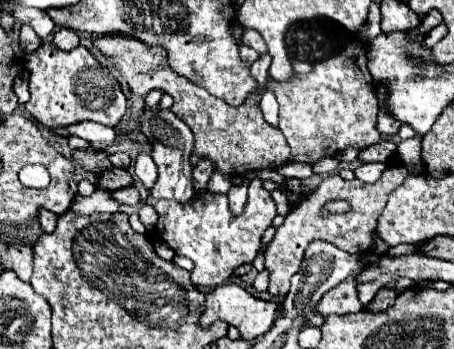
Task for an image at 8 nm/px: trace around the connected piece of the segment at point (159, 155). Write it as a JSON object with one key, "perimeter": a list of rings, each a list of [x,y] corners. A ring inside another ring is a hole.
{"perimeter":[[[145,108],[141,116],[141,132],[147,136],[147,140],[153,144],[151,158],[157,164],[159,178],[155,186],[149,190],[147,204],[155,204],[159,200],[177,200],[177,202],[189,202],[193,192],[193,178],[191,178],[191,150],[193,150],[193,134],[185,122],[181,122],[171,110],[159,110],[159,108]]]}

